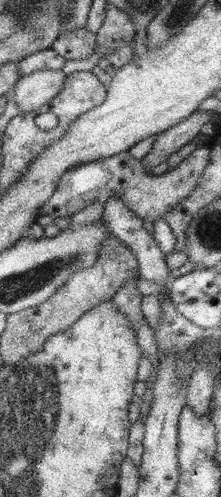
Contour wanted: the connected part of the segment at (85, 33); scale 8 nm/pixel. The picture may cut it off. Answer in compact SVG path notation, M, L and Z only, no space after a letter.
M73 28L71 32L59 34L51 44L51 49L67 59L87 57L95 48L95 36L87 28Z

